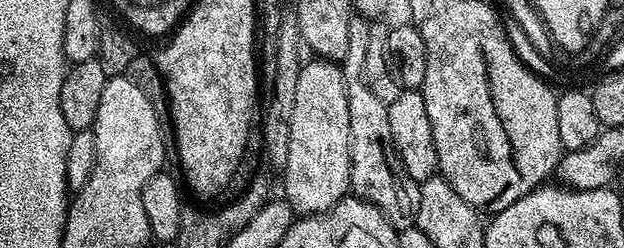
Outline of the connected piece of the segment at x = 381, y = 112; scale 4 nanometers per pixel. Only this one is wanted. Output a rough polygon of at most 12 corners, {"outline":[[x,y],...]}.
{"outline":[[350,22],[350,187],[396,230],[416,226],[420,184],[392,143],[388,105],[368,91],[371,26]]}

